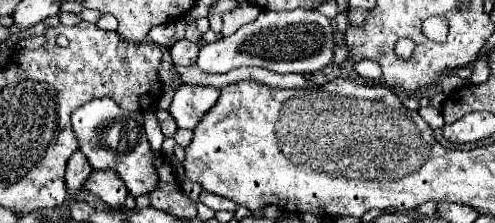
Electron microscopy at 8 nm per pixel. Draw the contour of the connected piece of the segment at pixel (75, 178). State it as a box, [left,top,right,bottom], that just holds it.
[65,150,91,198]

